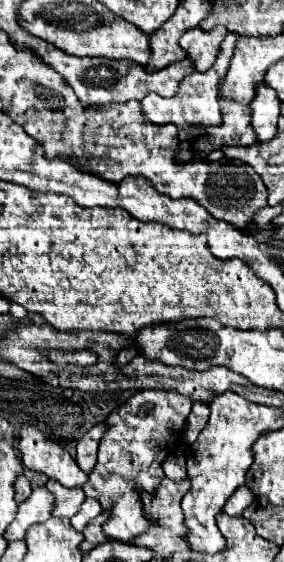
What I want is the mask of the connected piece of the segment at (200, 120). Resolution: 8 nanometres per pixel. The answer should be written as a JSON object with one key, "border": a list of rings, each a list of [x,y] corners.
{"border":[[[229,33],[225,37],[225,41],[221,43],[221,51],[217,55],[217,61],[213,63],[213,67],[205,73],[195,71],[193,75],[189,75],[189,79],[185,79],[185,83],[181,83],[179,91],[175,97],[165,99],[161,95],[153,95],[149,93],[143,101],[143,115],[147,121],[151,121],[153,125],[167,125],[173,123],[179,129],[189,129],[189,127],[217,127],[223,123],[223,113],[221,113],[221,97],[219,97],[219,83],[225,79],[227,69],[229,69],[229,61],[233,57],[237,39],[241,39],[239,33]]]}

